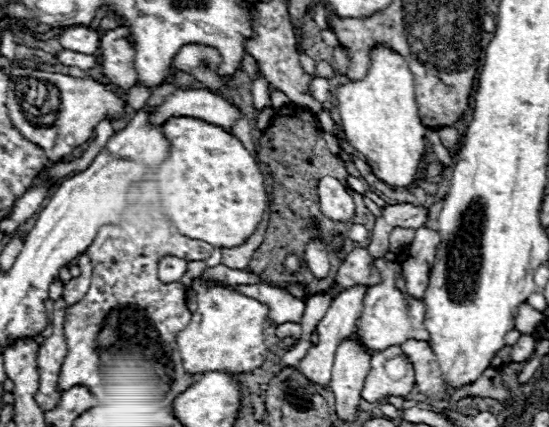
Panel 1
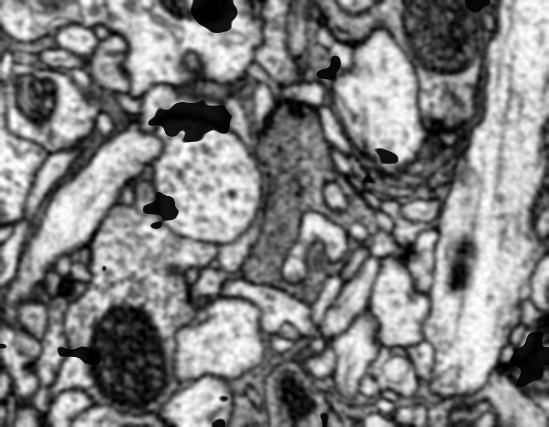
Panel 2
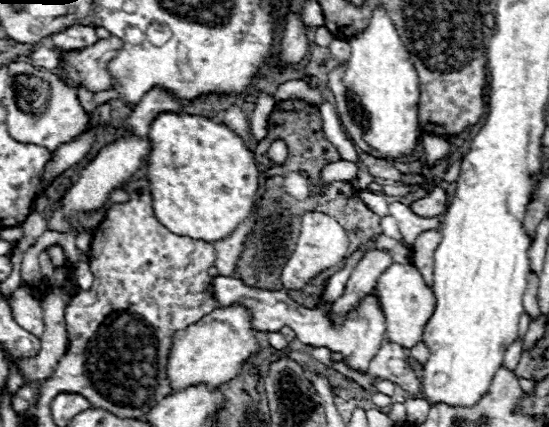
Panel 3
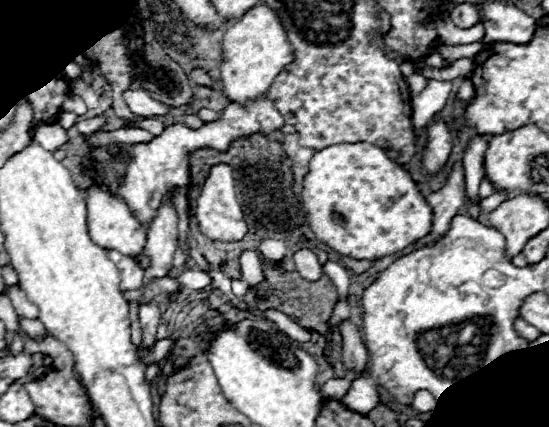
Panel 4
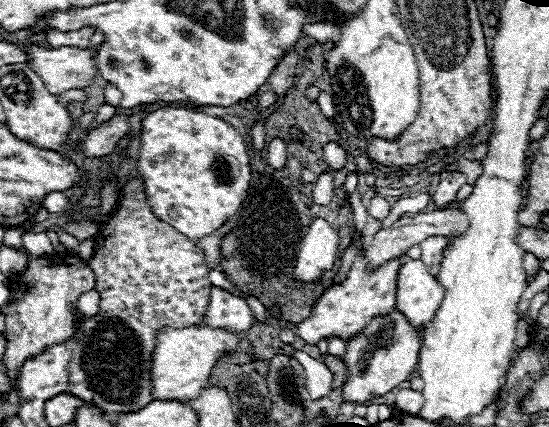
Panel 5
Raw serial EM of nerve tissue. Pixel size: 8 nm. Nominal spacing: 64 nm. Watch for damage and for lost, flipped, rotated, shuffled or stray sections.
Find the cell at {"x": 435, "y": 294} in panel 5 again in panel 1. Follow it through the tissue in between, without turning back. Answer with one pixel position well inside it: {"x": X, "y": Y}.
{"x": 390, "y": 317}

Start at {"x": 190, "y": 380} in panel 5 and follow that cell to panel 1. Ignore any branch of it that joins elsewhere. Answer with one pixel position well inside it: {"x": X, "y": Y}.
{"x": 227, "y": 333}

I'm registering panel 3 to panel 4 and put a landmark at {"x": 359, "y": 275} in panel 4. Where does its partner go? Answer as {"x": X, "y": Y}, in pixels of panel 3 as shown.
{"x": 241, "y": 115}

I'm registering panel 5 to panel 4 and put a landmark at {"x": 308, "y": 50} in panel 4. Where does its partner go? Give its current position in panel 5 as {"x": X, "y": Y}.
{"x": 153, "y": 328}

